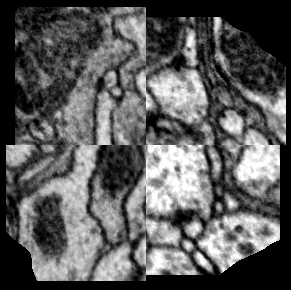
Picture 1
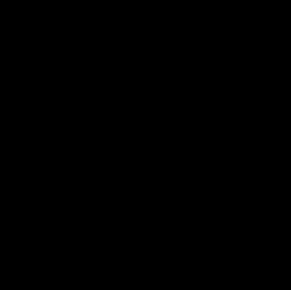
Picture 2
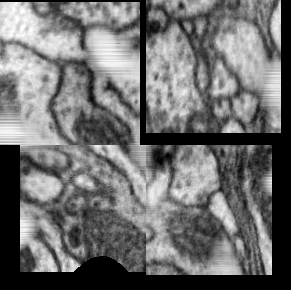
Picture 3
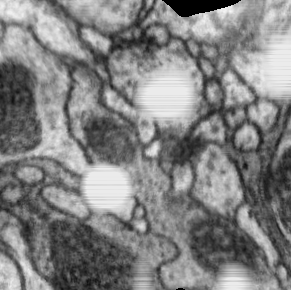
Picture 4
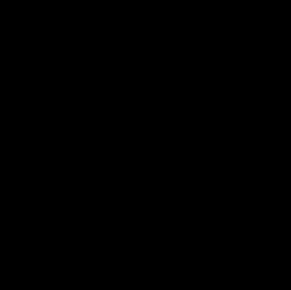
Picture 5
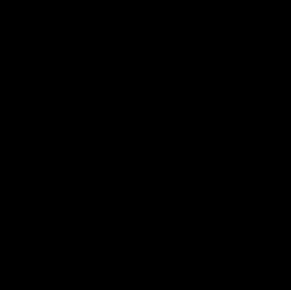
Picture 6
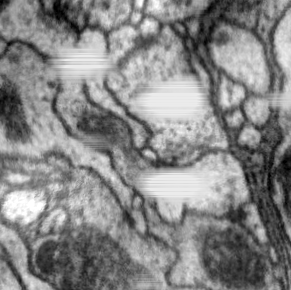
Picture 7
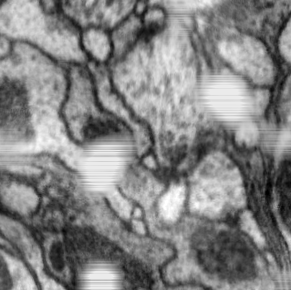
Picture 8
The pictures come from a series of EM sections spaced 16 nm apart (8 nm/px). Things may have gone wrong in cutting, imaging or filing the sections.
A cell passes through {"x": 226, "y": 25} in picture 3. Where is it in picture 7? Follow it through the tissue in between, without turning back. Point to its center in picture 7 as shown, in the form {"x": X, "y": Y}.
{"x": 236, "y": 50}

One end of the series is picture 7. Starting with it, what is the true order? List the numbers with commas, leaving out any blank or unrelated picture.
7, 1, 8, 3, 4

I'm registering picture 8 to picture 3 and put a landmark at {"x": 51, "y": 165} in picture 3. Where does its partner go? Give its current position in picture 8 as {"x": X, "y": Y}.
{"x": 28, "y": 177}

